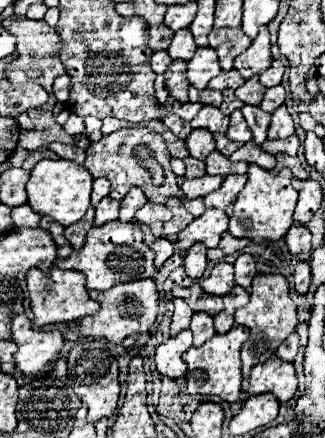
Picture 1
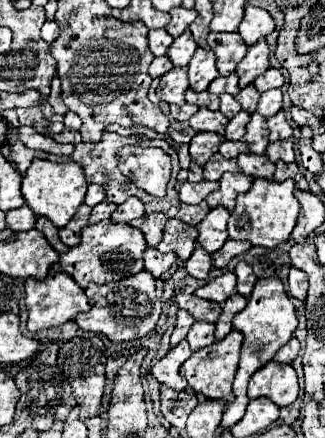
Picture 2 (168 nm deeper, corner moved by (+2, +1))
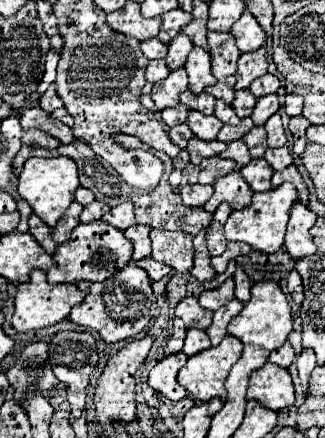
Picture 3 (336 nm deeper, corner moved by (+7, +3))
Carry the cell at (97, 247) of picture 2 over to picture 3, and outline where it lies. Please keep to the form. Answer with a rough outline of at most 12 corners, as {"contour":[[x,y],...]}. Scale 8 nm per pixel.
{"contour":[[105,220],[79,224],[53,252],[51,284],[103,282],[133,242]]}

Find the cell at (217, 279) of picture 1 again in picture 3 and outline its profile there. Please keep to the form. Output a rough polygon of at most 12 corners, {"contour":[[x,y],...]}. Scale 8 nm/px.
{"contour":[[233,278],[201,292],[199,304],[213,310],[233,300]]}

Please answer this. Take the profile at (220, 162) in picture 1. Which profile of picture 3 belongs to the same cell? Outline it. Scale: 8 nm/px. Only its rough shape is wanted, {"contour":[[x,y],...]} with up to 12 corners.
{"contour":[[219,156],[203,158],[199,184],[213,184],[237,164]]}

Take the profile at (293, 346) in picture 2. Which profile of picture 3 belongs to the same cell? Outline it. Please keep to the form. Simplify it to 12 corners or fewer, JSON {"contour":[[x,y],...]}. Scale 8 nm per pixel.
{"contour":[[291,344],[271,352],[269,362],[289,368],[293,362]]}

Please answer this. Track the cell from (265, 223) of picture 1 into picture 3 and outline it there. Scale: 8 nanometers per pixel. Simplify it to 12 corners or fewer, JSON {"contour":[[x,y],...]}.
{"contour":[[289,182],[255,192],[251,206],[233,210],[229,242],[259,252],[283,246],[297,190]]}

